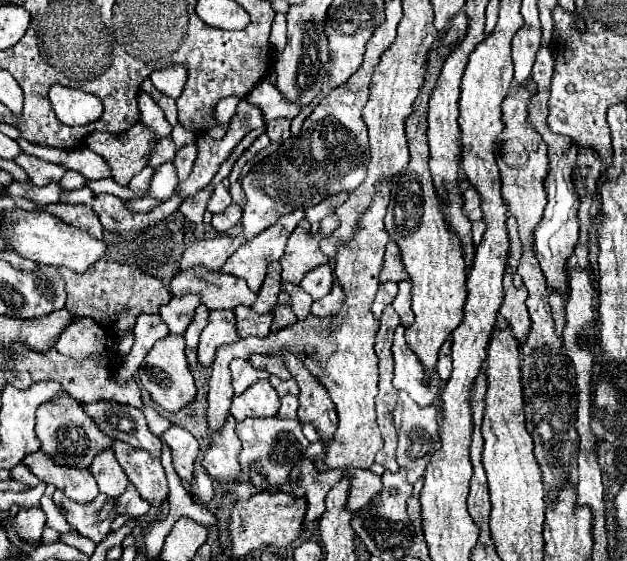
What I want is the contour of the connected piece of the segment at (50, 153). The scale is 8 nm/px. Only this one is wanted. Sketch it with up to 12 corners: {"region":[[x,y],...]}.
{"region":[[24,139],[24,153],[66,165],[86,179],[110,177],[110,165],[88,147],[62,151]]}

